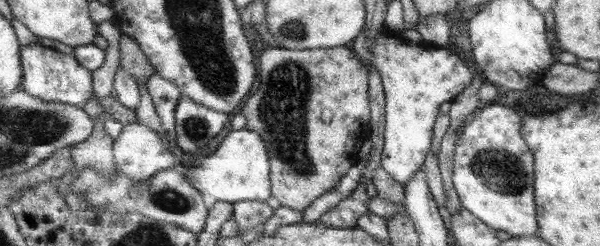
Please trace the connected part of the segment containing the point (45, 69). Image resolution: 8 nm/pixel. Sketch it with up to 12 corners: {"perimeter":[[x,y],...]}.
{"perimeter":[[42,44],[21,53],[23,89],[83,108],[93,75]]}

